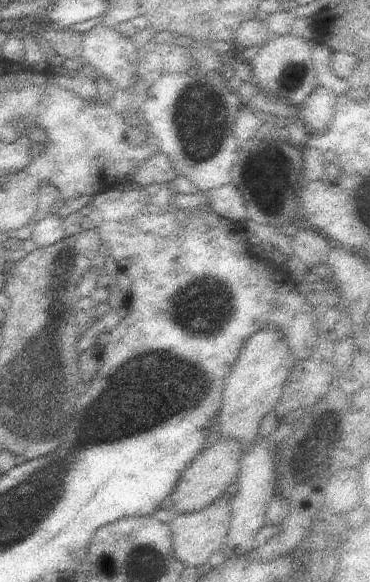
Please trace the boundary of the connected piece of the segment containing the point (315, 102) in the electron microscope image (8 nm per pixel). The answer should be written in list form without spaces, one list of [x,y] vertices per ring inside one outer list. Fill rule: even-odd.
[[[320,84],[305,100],[305,103],[299,108],[299,114],[302,119],[305,118],[306,129],[310,134],[324,134],[325,130],[331,128],[337,100],[338,96],[333,90],[320,86]]]

